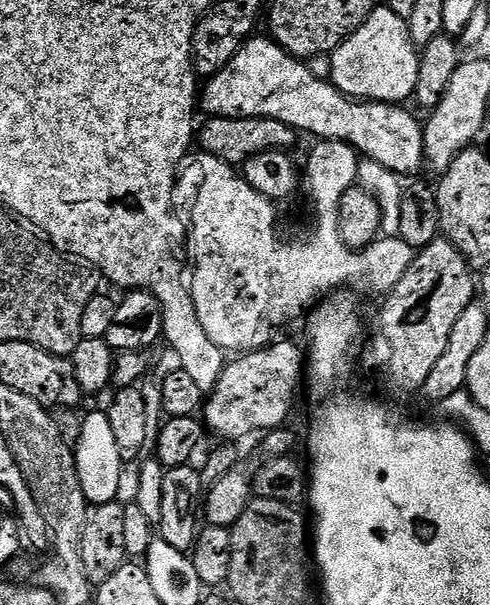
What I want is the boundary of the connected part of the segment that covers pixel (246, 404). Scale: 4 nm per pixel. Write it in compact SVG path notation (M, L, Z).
M274 341L264 350L251 350L226 361L219 384L204 399L203 422L221 440L237 440L248 434L260 435L284 427L297 394L297 381L303 378L307 358L293 342Z

